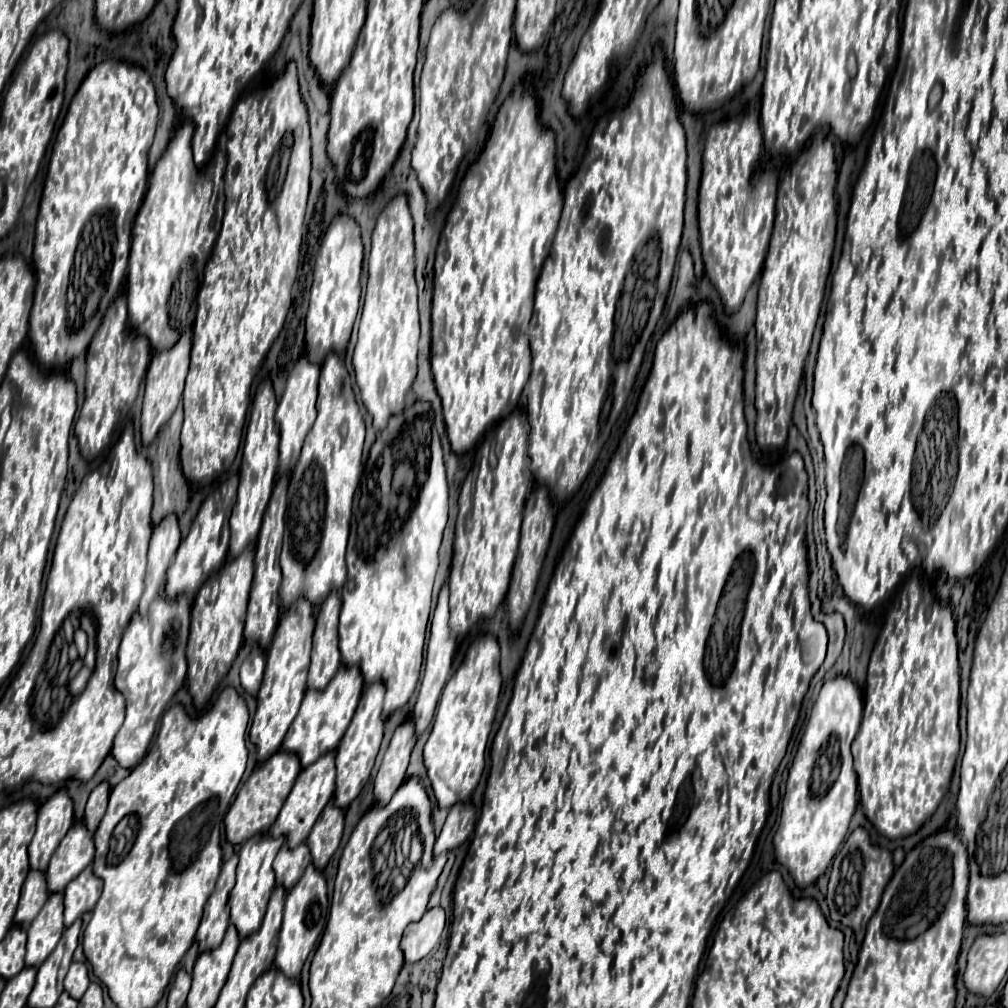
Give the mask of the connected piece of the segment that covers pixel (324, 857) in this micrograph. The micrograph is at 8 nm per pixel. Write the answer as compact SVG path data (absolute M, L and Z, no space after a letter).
M329 803L323 809L323 815L315 823L315 827L307 839L307 845L313 855L313 865L319 871L323 871L327 867L329 859L333 857L333 853L337 851L337 847L341 843L341 837L343 837L343 809Z

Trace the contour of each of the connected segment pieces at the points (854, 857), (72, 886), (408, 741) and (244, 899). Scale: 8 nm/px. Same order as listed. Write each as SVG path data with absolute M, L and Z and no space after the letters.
M861 827L849 835L849 839L839 849L839 855L835 855L835 863L829 879L829 893L827 893L831 919L845 927L851 927L859 943L865 937L865 925L871 919L871 915L877 911L881 895L893 871L895 867L891 861L891 853L887 849L871 845L867 831Z
M87 867L83 875L73 879L65 889L65 927L71 927L75 919L83 913L93 911L97 899L101 897L103 881L93 875L93 869Z
M405 721L403 725L397 727L397 731L389 743L389 749L383 757L381 769L375 777L375 803L379 807L385 807L391 801L393 793L405 781L405 771L409 765L409 753L413 749L415 741L417 741L417 737L415 737L411 721Z
M255 835L241 845L239 851L239 865L237 865L237 883L229 893L229 909L231 909L231 923L235 925L241 939L255 933L267 911L267 903L271 891L275 887L275 873L273 873L273 859L281 849L283 839L271 839L269 835Z

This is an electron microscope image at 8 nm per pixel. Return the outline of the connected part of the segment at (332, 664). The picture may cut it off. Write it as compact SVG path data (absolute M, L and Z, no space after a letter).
M333 591L327 597L327 601L321 605L321 611L317 615L307 689L319 689L319 691L325 689L329 685L329 681L335 677L337 669L341 667L341 655L339 655L339 647L337 647L337 643L339 643L339 637L337 637L339 609L341 609L341 599L339 599L337 591Z

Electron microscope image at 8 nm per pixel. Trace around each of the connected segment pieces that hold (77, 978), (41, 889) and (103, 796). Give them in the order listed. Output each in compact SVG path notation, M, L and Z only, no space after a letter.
M71 963L71 969L67 973L65 979L65 991L73 997L73 999L81 999L89 987L89 971L83 963Z
M31 871L23 883L23 895L19 899L19 907L15 913L15 923L21 929L27 929L31 925L31 921L39 915L41 907L45 905L45 901L49 899L49 891L47 891L47 881L45 881L45 873L41 871Z
M103 781L103 783L99 783L99 785L91 791L91 795L89 795L89 801L87 801L87 807L85 807L85 827L87 827L91 833L97 831L97 827L99 827L103 815L105 815L109 791L111 791L109 783Z

